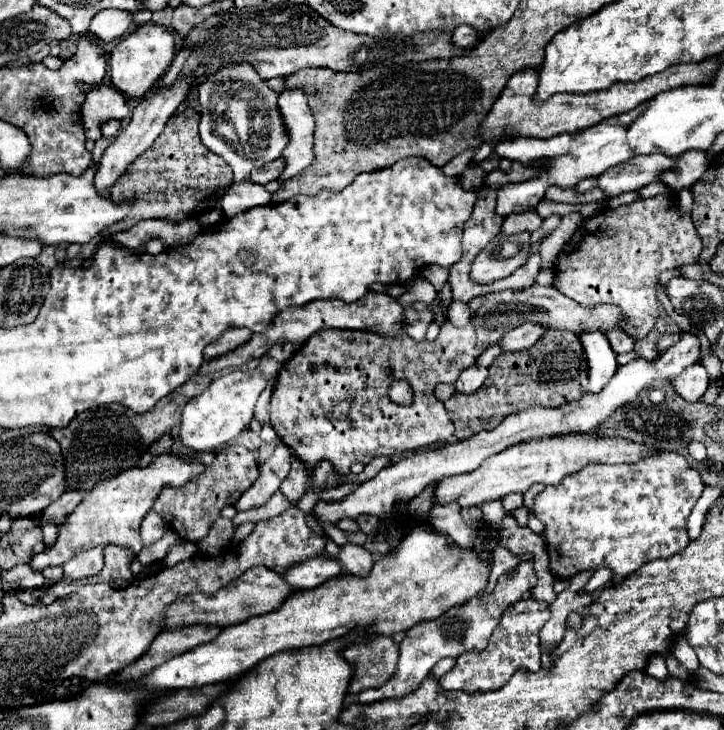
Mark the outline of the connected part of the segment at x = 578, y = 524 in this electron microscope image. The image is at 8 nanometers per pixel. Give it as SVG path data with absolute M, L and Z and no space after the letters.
M664 451L662 455L640 459L632 465L594 465L574 475L568 475L558 485L546 487L534 503L534 515L546 523L546 549L550 555L550 571L556 577L572 577L580 571L610 567L614 569L612 583L620 583L648 561L668 559L686 547L686 519L704 491L702 477L678 453Z

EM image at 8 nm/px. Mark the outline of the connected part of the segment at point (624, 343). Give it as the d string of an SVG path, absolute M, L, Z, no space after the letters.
M610 329L606 333L606 339L608 339L610 347L614 347L614 353L628 353L634 347L634 341L626 333L622 333L620 329L616 329L616 331Z

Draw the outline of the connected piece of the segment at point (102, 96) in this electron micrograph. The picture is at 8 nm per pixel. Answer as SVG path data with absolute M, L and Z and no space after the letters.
M98 85L90 89L82 107L86 137L98 141L102 137L102 125L106 121L110 119L122 121L128 117L128 113L130 113L128 101L120 91L106 85Z

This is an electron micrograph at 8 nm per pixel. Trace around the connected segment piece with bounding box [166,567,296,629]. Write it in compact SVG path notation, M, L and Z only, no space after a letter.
M252 567L250 571L240 575L234 583L222 587L218 595L202 597L198 593L190 599L172 603L166 613L166 625L170 629L170 627L180 627L180 625L194 625L194 623L220 623L222 627L242 623L254 615L262 615L262 613L270 613L278 609L292 593L296 593L296 589L288 585L276 571L270 571L268 567Z

